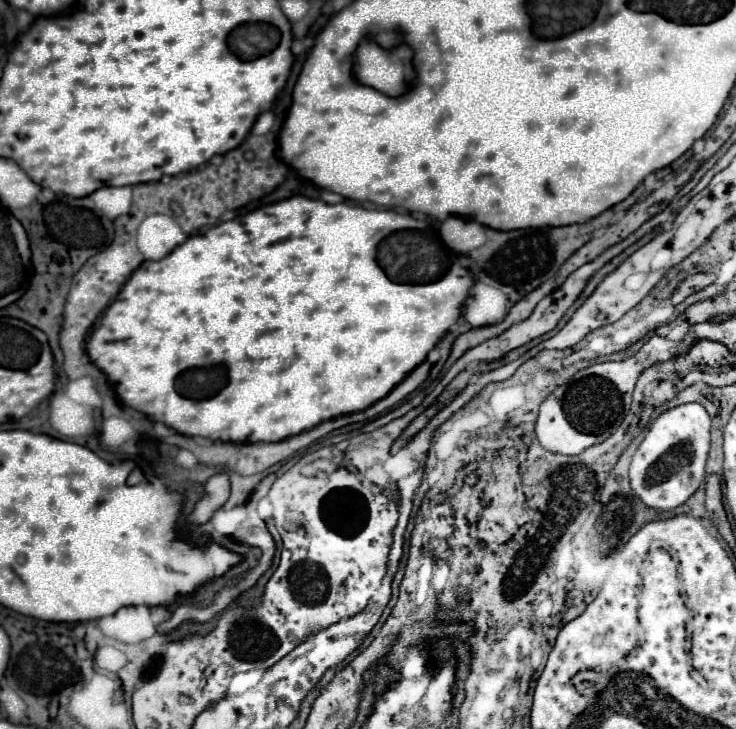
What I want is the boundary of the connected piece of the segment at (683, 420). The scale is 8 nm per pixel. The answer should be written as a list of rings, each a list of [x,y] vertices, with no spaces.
[[[700,403],[678,405],[658,415],[632,457],[630,483],[634,493],[648,507],[660,511],[668,511],[682,505],[702,483],[710,445],[708,441],[710,417]]]

